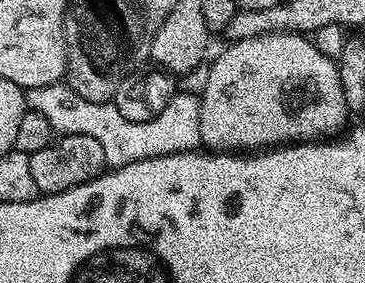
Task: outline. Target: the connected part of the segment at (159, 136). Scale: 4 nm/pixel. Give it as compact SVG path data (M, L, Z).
M64 83L27 90L26 105L31 112L42 115L42 119L50 123L53 134L91 135L98 139L102 151L106 151L108 167L140 162L144 158L193 152L200 145L200 99L194 93L178 91L154 119L144 121L126 119L112 101L90 103Z

